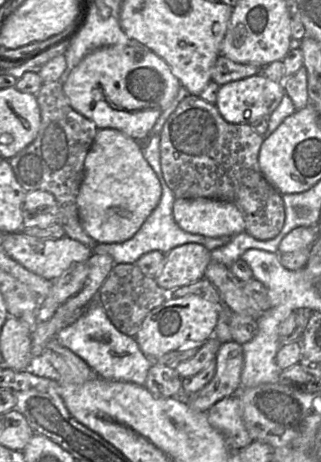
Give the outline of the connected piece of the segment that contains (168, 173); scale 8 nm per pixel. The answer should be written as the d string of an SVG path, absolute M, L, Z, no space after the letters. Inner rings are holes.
M188 95L182 101L180 101L174 112L164 123L162 131L160 132L160 163L162 173L168 187L173 191L176 198L209 198L231 202L239 208L243 215L245 221L245 232L259 241L271 240L281 232L284 226L285 206L282 195L265 178L259 167L258 156L262 143L263 136L256 133L251 125L228 123L221 116L219 110L214 104L208 103L207 101L201 99L199 96Z

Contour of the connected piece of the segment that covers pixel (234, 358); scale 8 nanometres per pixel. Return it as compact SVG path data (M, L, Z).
M231 340L221 345L215 357L216 369L212 380L198 392L184 398L195 411L207 413L218 401L236 395L241 388L244 363L242 345Z

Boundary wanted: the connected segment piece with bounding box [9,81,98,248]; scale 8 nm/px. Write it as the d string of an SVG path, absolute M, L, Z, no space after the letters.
M59 81L43 83L36 94L40 109L40 127L34 141L9 159L19 184L26 192L51 193L59 207L59 224L71 239L93 248L97 243L84 230L78 212L77 196L83 180L84 161L97 134L91 120L70 105Z

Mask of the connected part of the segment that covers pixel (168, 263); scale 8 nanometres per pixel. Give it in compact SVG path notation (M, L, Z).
M187 243L175 247L165 255L155 280L169 295L179 287L205 278L205 270L211 260L211 251L201 244Z

